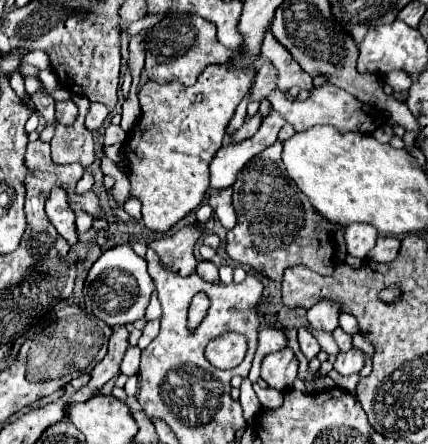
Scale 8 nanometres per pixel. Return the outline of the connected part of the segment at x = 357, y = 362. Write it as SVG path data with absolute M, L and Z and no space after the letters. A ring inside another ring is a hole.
M348 350L348 352L340 352L340 356L334 362L334 370L338 370L342 376L350 376L360 372L364 366L364 356L358 350Z

